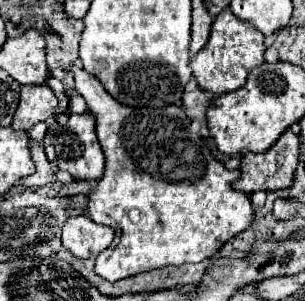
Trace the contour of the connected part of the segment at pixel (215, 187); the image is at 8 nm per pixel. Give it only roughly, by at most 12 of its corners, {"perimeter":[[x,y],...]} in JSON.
{"perimeter":[[70,65],[116,229],[96,273],[200,263],[252,227],[250,197],[176,107],[122,107]]}

